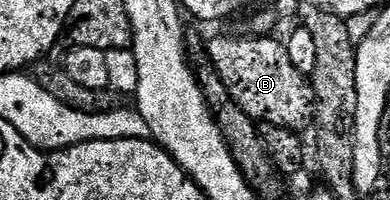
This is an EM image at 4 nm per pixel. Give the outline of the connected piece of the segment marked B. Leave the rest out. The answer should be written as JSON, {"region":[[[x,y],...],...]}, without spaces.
{"region":[[[256,35],[253,41],[238,41],[234,37],[216,37],[206,45],[208,58],[214,63],[226,91],[250,115],[252,120],[265,125],[277,125],[283,129],[299,130],[313,120],[316,100],[312,94],[312,82],[290,63],[287,44],[275,41],[272,35]]]}

